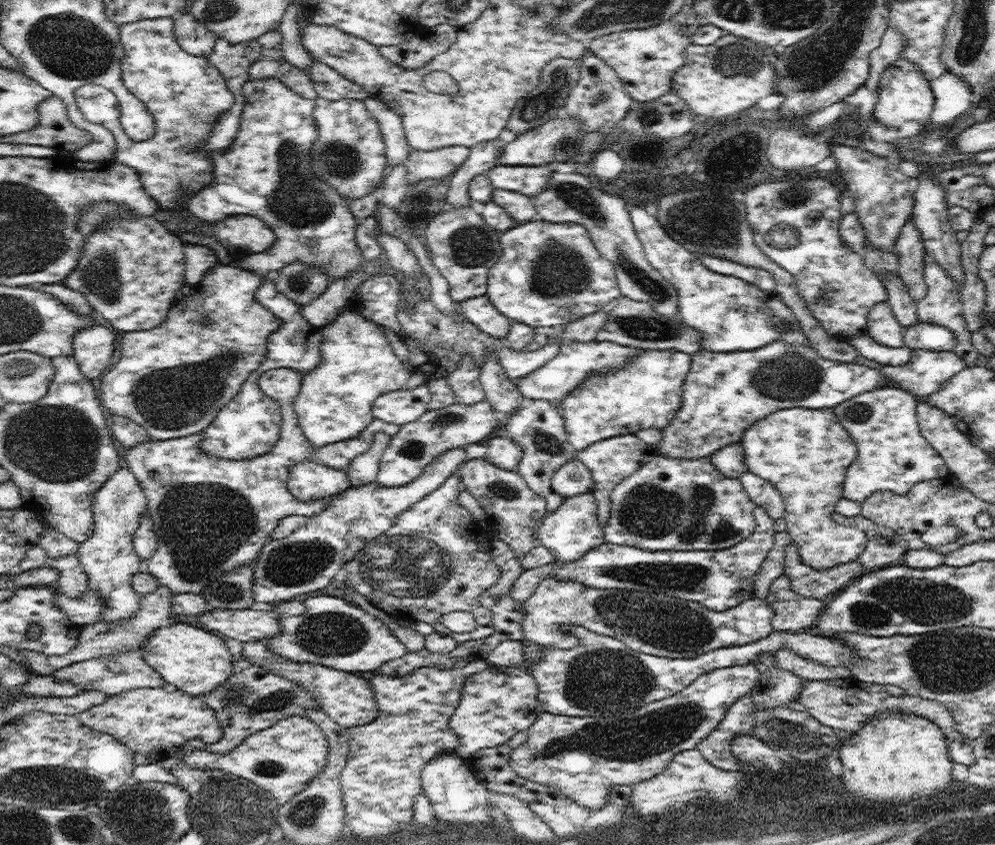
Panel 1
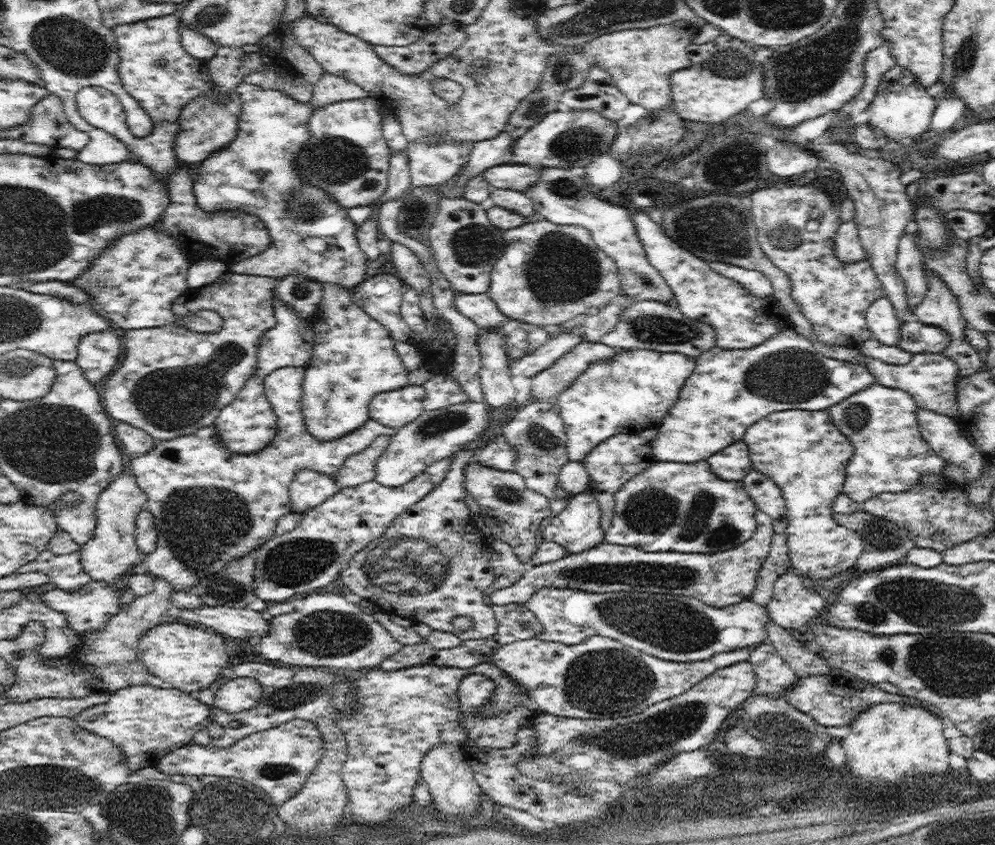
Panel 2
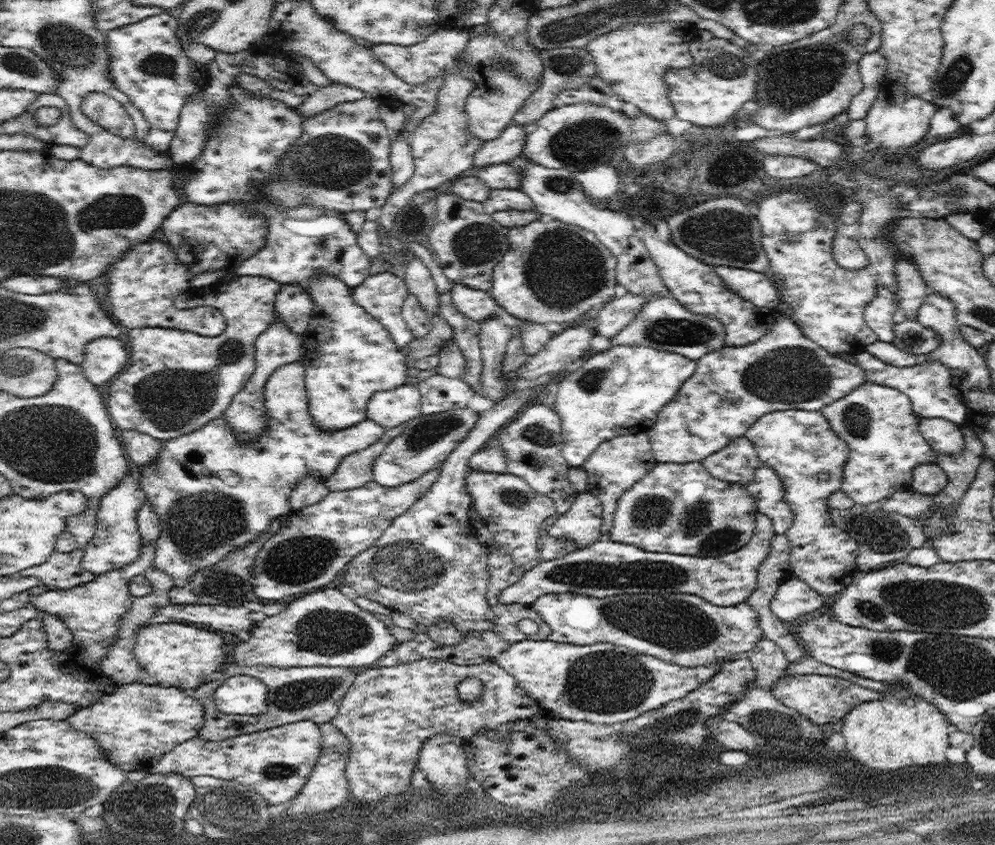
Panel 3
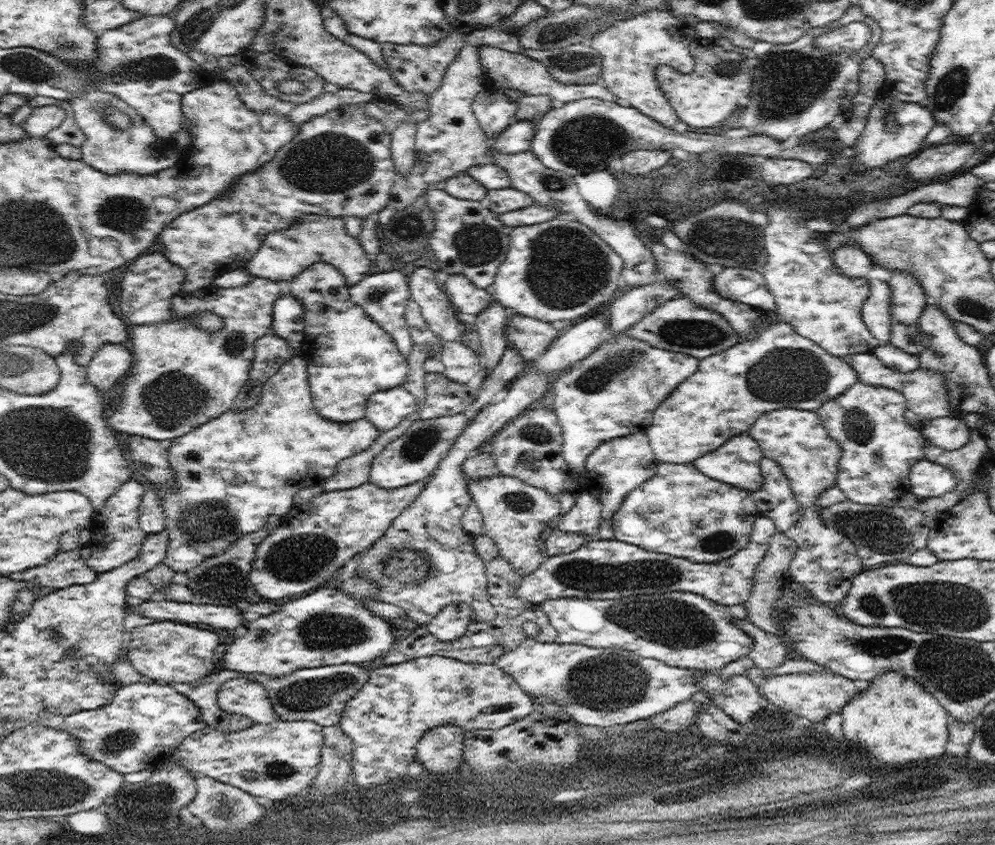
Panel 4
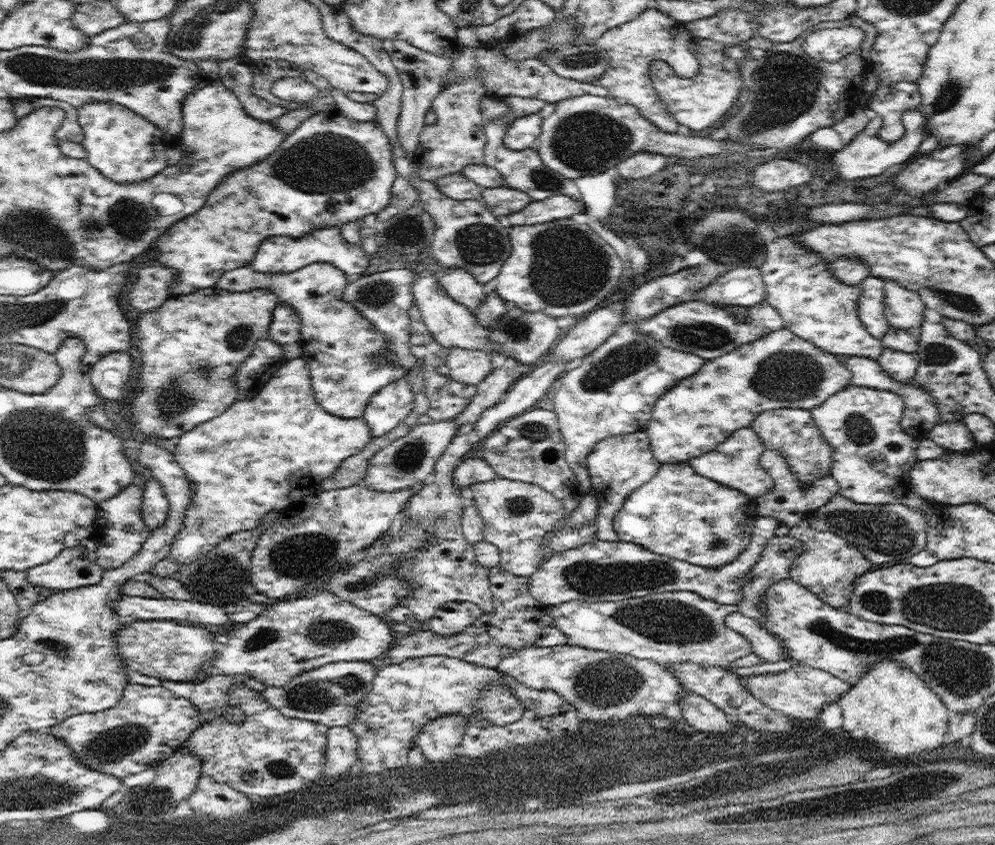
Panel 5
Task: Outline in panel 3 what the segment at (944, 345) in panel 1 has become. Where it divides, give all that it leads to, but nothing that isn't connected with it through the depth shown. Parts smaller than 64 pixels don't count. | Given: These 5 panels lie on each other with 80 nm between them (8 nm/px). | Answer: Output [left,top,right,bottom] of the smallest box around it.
[894,307,940,356]

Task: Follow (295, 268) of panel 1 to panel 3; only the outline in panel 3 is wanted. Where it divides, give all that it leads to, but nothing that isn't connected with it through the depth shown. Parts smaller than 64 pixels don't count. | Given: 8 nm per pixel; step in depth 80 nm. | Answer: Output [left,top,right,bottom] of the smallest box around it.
[275,282,314,335]

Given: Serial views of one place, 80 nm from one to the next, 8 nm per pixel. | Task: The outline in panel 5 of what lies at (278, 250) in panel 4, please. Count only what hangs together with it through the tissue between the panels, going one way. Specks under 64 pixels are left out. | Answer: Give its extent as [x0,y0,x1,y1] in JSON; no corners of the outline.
[249,226,370,282]

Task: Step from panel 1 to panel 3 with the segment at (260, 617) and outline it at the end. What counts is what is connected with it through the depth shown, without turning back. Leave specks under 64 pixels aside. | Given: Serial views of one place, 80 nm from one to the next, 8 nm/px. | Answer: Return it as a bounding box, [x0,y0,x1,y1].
[156,603,256,636]

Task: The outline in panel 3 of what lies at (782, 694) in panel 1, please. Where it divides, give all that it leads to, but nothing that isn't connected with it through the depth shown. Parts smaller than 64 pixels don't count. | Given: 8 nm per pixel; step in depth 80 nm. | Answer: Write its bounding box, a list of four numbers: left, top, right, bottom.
[745,636,789,689]

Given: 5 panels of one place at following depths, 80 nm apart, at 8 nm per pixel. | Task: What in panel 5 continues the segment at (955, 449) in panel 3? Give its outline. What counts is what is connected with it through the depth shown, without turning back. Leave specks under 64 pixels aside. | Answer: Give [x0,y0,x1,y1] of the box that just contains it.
[927,421,975,451]

